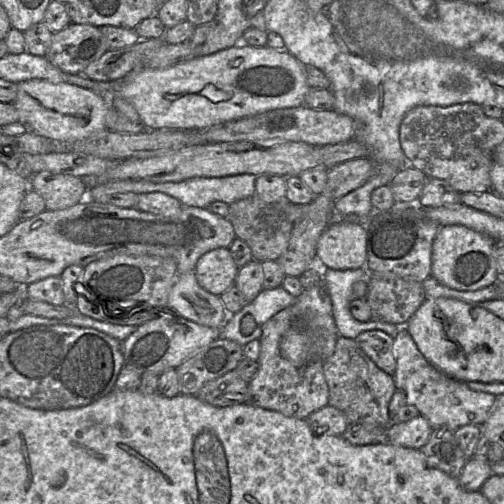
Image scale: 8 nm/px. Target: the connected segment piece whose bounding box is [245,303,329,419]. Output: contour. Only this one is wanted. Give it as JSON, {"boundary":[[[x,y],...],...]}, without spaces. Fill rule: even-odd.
{"boundary":[[[294,303],[273,315],[262,327],[257,360],[259,368],[248,383],[249,400],[245,403],[274,410],[288,417],[307,419],[310,414],[329,403],[329,388],[323,371],[324,360],[313,359],[297,367],[285,359],[280,353],[280,342],[289,329],[304,330],[304,323]]]}

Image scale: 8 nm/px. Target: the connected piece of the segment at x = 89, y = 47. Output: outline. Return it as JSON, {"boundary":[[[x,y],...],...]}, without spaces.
{"boundary":[[[70,23],[52,35],[45,57],[63,72],[81,74],[106,51],[108,48],[99,27]]]}

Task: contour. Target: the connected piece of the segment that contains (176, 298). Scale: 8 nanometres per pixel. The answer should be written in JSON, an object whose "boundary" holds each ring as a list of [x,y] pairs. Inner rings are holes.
{"boundary":[[[194,270],[177,276],[167,306],[190,321],[212,328],[221,328],[228,318],[220,297],[199,285]]]}

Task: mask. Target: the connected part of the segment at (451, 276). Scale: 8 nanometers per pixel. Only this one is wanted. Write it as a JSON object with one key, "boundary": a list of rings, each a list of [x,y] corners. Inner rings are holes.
{"boundary":[[[462,225],[440,227],[432,244],[431,276],[441,284],[460,291],[475,291],[499,280],[494,257],[495,242],[487,235]]]}

